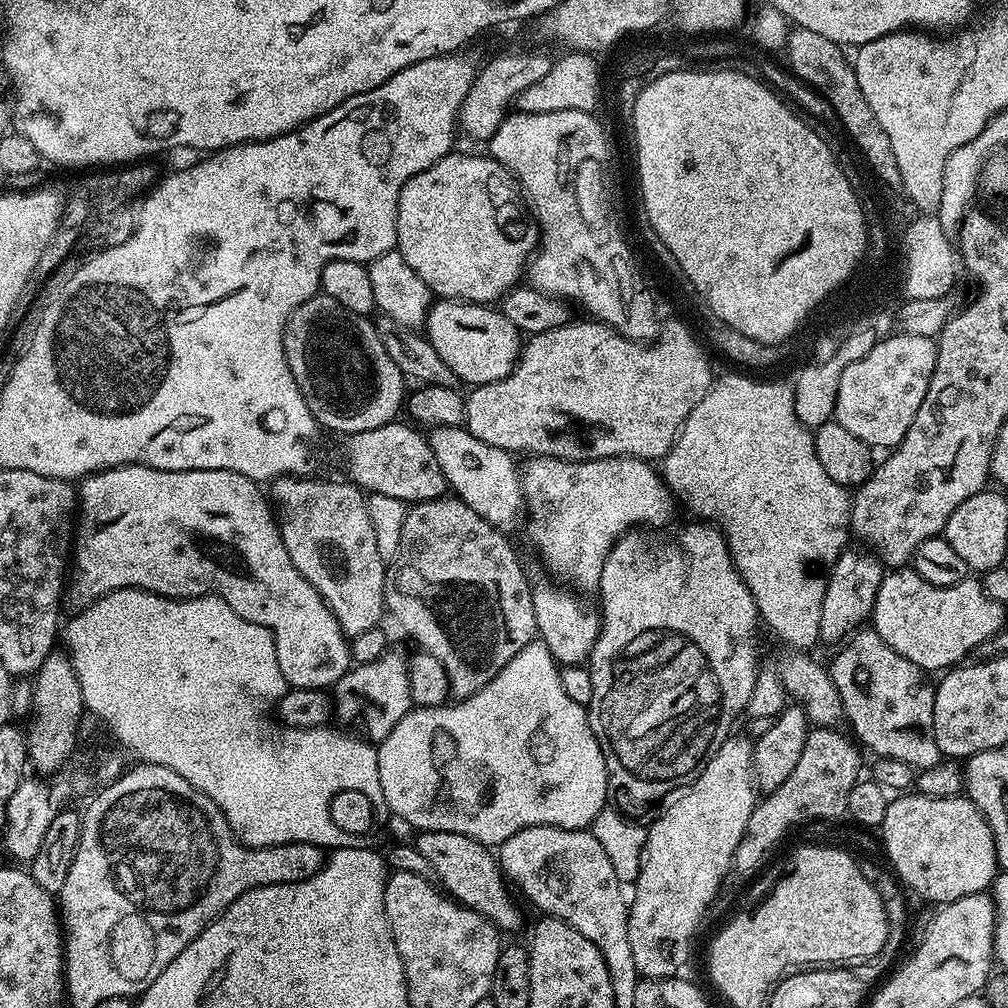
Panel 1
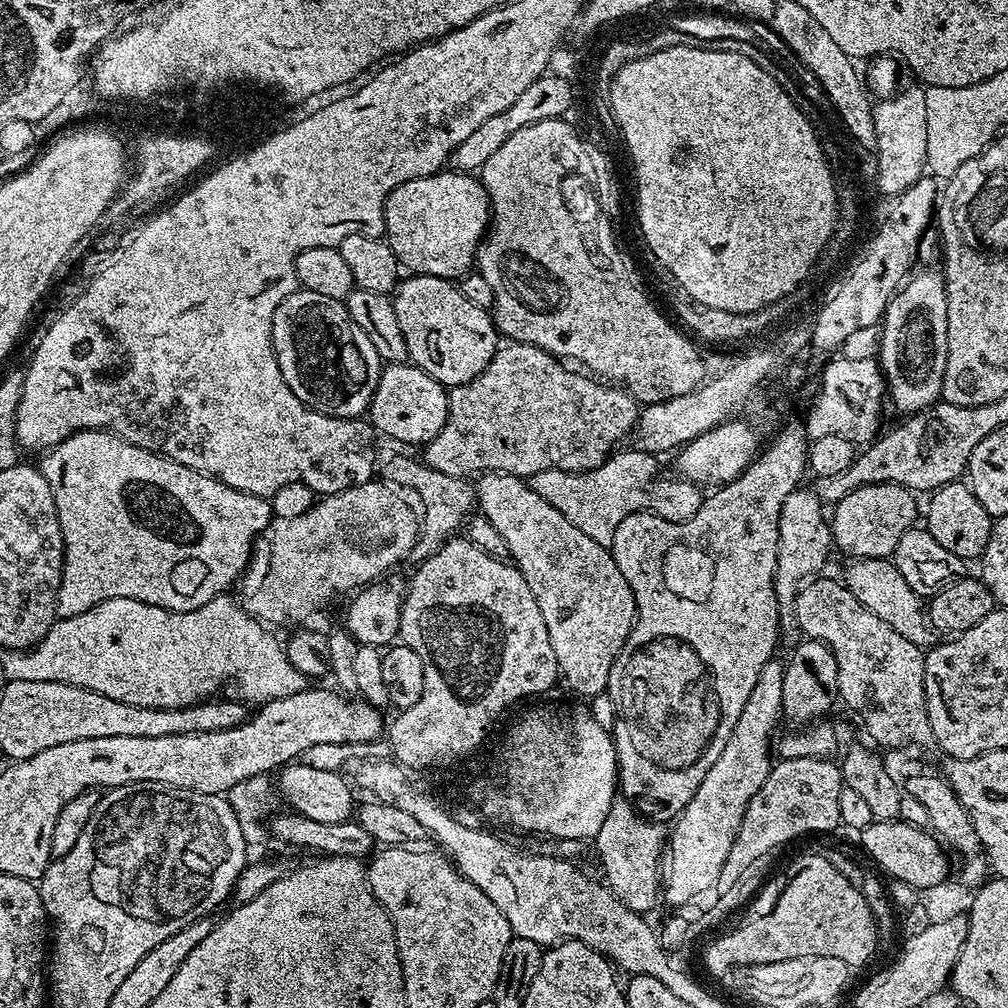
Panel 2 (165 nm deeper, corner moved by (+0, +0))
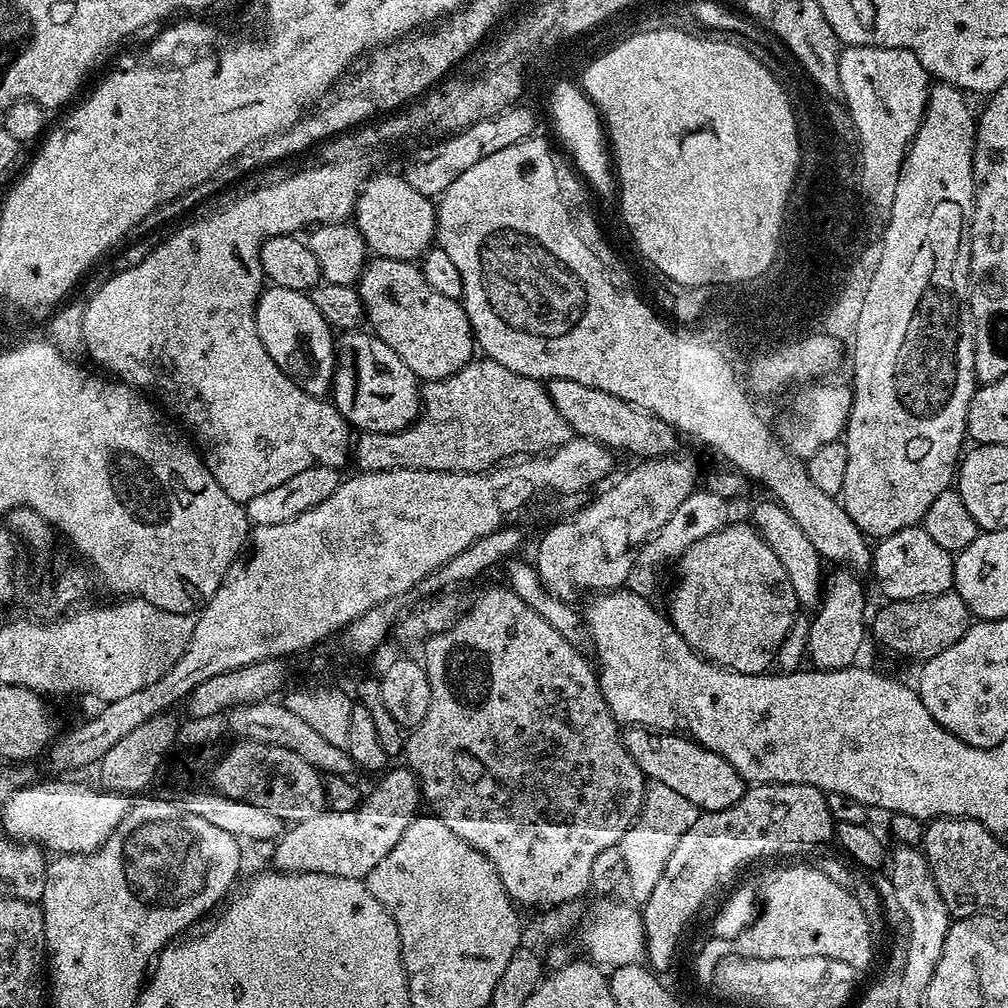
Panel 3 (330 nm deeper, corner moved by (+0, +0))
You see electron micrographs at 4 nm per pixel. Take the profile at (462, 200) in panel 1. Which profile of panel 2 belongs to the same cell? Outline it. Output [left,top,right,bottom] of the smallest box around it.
[384,170,489,281]

